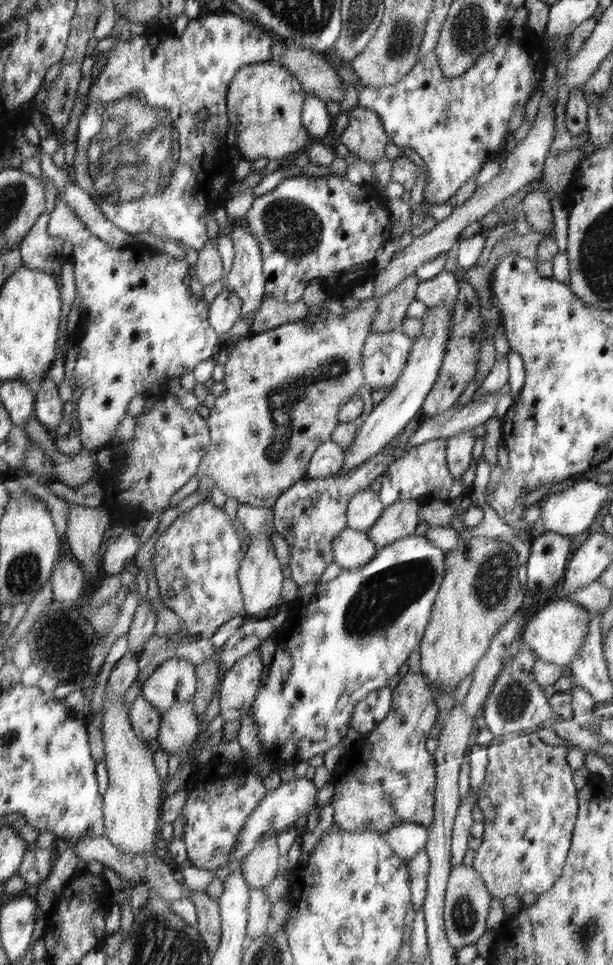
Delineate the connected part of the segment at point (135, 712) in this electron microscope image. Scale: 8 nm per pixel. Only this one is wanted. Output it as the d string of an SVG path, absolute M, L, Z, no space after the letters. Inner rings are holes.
M139 695L129 710L133 731L144 742L158 738L162 716L144 697Z

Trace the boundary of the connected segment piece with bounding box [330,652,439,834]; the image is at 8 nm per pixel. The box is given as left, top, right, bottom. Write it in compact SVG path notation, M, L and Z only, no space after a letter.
M416 652L416 656L412 656L412 660L408 660L409 671L404 678L401 678L400 683L394 690L394 707L389 715L382 723L378 724L375 730L363 734L360 739L354 744L351 752L346 753L337 764L337 768L333 772L332 783L334 784L334 794L331 798L331 804L334 809L334 822L346 832L362 832L363 830L377 830L378 832L386 833L392 827L398 826L402 823L414 823L420 826L427 827L435 818L435 788L438 786L437 766L435 764L435 757L426 749L426 741L430 736L430 729L435 726L437 722L437 715L439 713L436 701L432 696L432 690L426 681L422 671L420 670L420 652Z

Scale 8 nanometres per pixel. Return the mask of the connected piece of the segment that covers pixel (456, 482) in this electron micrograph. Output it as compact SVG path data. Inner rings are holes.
M446 439L428 440L424 444L413 446L388 466L382 474L381 489L377 494L382 504L387 507L399 501L420 500L431 502L443 500L460 504L465 502L475 479L477 462L473 461L470 469L460 479L454 479L447 466Z

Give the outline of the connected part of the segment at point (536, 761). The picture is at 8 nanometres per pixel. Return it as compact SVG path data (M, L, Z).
M537 732L502 734L489 743L485 779L477 792L477 803L484 815L484 834L472 868L480 874L492 898L503 902L507 896L522 898L528 892L546 895L560 879L579 809L578 789L572 780L572 770L566 764L566 752L566 747L548 746Z

